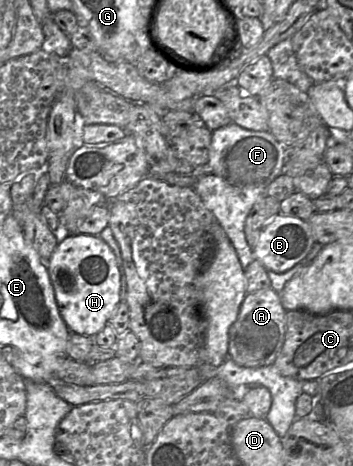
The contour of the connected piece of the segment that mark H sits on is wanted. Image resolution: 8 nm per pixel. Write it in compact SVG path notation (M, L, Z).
M76 234L58 242L46 262L59 313L71 333L94 338L120 302L120 273L112 249L100 237Z

